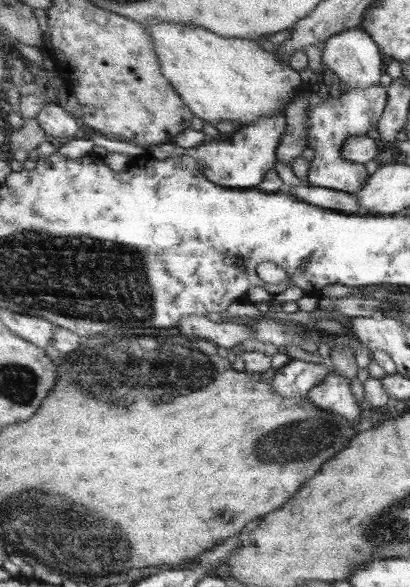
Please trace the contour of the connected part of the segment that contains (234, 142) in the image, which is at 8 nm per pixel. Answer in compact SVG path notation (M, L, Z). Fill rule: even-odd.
M286 113L265 117L248 127L235 131L230 141L211 140L193 149L185 149L177 144L161 144L148 149L148 155L155 160L166 160L179 156L191 156L203 165L205 175L225 188L233 190L258 189L266 174L277 165L277 149L280 147L280 138L287 128Z

